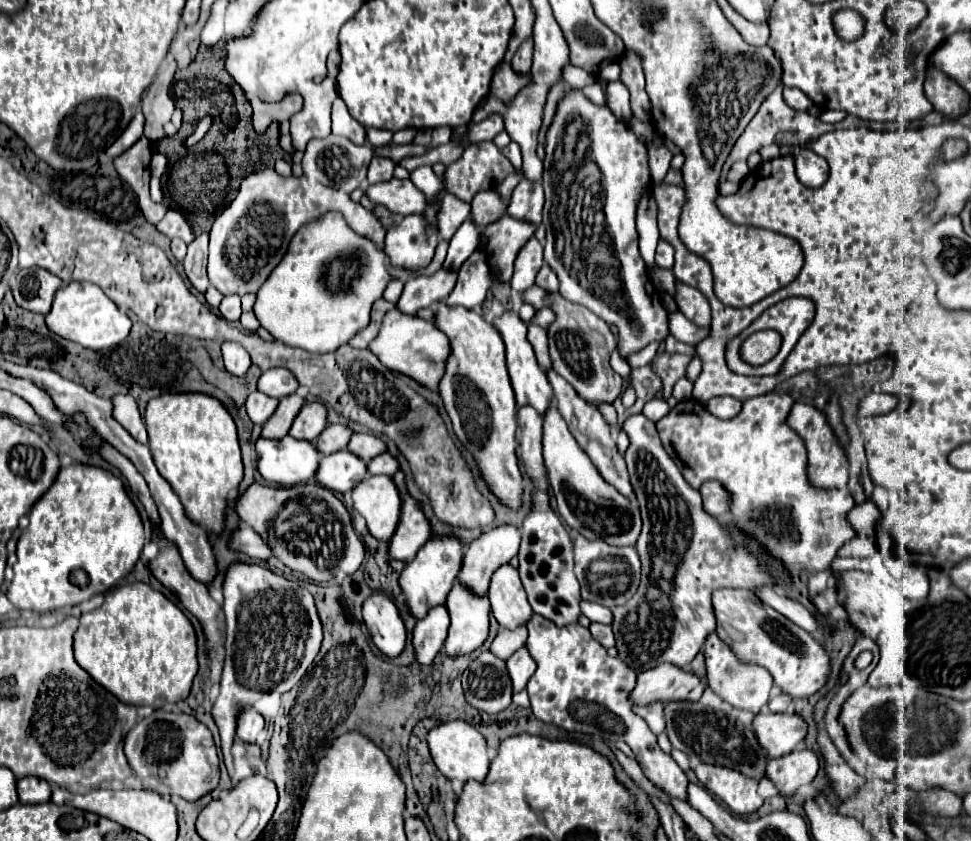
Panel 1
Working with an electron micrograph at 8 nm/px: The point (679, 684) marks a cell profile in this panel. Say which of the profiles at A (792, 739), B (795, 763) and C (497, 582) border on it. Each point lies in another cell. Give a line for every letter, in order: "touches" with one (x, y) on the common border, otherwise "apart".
A: apart
B: apart
C: apart

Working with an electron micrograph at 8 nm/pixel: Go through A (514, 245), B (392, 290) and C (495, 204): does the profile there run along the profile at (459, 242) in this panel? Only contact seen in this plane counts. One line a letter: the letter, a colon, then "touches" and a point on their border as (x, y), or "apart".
A: touches (481, 238)
B: apart
C: touches (474, 224)

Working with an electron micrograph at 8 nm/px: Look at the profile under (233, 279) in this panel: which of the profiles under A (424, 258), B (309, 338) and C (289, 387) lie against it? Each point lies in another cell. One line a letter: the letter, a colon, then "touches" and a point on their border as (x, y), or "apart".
A: touches (383, 238)
B: touches (314, 219)
C: apart

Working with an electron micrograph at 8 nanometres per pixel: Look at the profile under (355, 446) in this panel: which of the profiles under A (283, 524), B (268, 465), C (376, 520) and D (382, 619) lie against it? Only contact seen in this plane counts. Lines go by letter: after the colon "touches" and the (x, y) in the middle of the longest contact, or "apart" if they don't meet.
A: apart
B: apart
C: apart
D: apart

